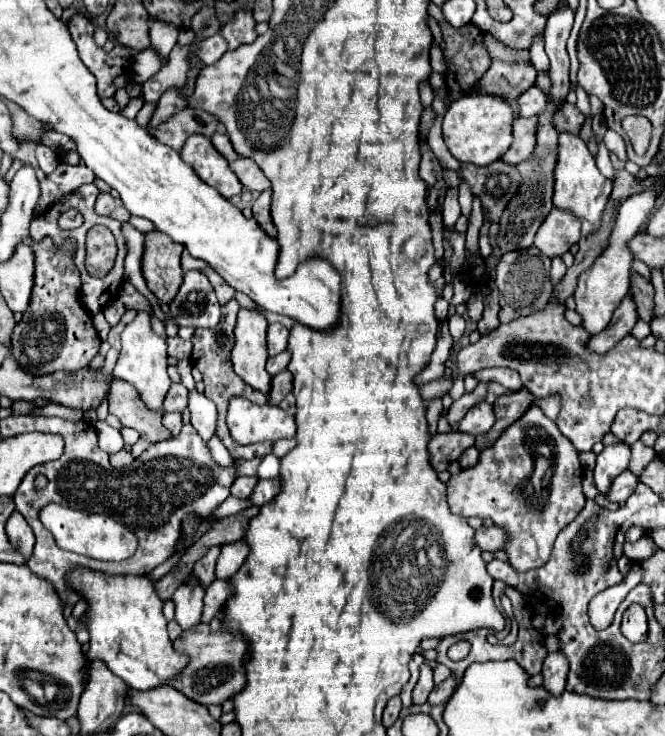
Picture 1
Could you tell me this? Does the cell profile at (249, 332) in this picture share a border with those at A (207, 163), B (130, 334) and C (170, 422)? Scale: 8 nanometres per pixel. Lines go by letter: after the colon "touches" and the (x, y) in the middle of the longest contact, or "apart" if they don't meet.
A: apart
B: apart
C: apart

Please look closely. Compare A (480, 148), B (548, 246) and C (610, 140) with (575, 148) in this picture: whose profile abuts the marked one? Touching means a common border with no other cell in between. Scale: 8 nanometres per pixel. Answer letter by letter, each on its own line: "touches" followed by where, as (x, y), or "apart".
A: apart
B: touches (572, 214)
C: apart

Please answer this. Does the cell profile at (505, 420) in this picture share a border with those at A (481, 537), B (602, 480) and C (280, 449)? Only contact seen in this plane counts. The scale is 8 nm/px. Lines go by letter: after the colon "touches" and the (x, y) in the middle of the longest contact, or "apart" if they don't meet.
A: apart
B: apart
C: apart

